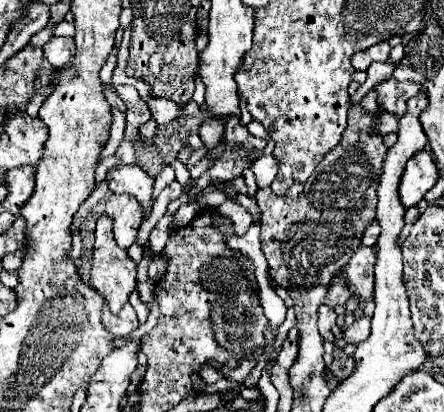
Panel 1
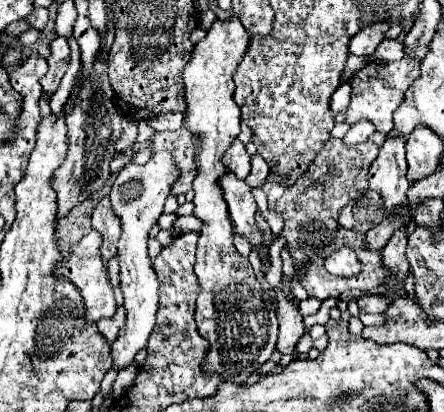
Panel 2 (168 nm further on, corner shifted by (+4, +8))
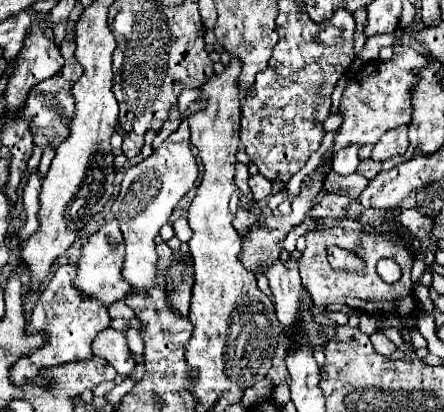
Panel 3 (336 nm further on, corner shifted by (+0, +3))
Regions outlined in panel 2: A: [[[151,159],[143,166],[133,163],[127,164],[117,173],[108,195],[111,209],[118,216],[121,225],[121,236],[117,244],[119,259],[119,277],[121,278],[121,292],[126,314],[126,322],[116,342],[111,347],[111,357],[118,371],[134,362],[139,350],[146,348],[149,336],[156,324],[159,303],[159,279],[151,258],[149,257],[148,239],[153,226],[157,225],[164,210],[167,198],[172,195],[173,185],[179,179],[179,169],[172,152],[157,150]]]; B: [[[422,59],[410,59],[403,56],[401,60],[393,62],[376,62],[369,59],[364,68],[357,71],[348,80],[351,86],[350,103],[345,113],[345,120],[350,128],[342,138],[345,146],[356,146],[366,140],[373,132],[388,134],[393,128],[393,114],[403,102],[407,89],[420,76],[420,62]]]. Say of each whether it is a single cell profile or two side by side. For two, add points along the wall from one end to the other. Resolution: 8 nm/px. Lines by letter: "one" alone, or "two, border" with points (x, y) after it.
A: one
B: two, border (350, 126), (360, 120), (367, 120), (374, 127), (375, 131)

